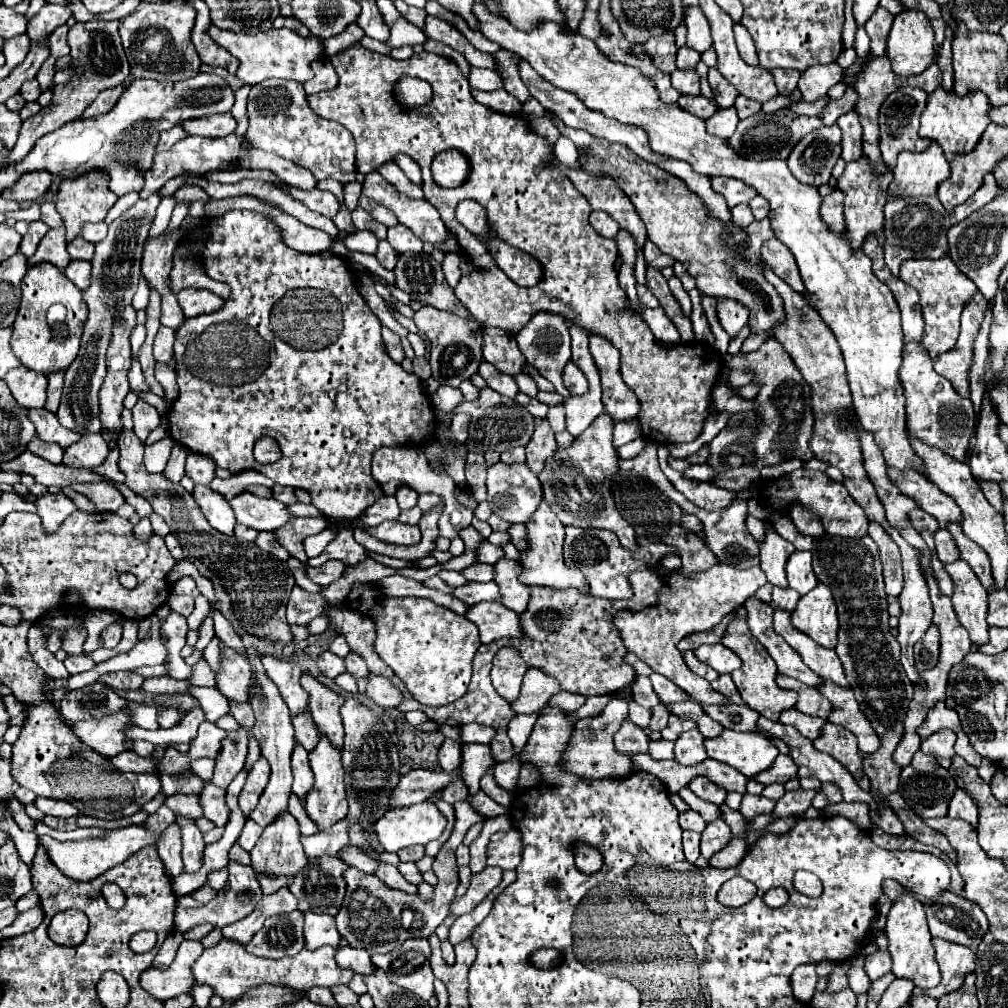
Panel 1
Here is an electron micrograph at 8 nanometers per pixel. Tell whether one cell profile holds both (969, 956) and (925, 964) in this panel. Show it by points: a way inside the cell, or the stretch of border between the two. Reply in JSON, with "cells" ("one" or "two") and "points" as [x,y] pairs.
{"cells":"two","points":[[923,991],[937,987],[937,985],[939,985],[942,979],[939,964],[936,960],[936,951],[934,950],[932,944],[932,938]]}

